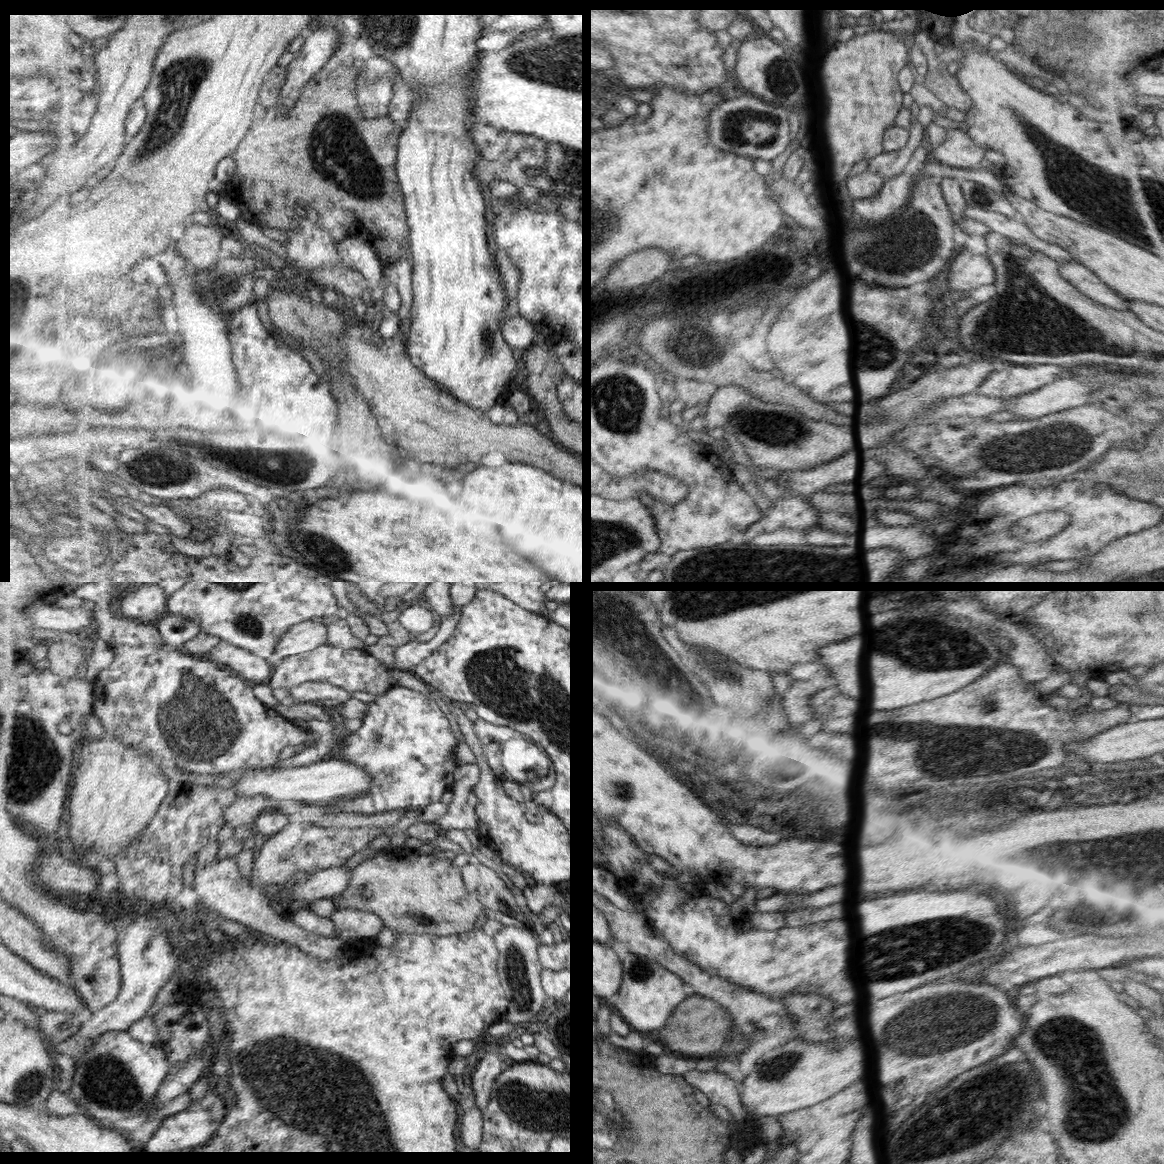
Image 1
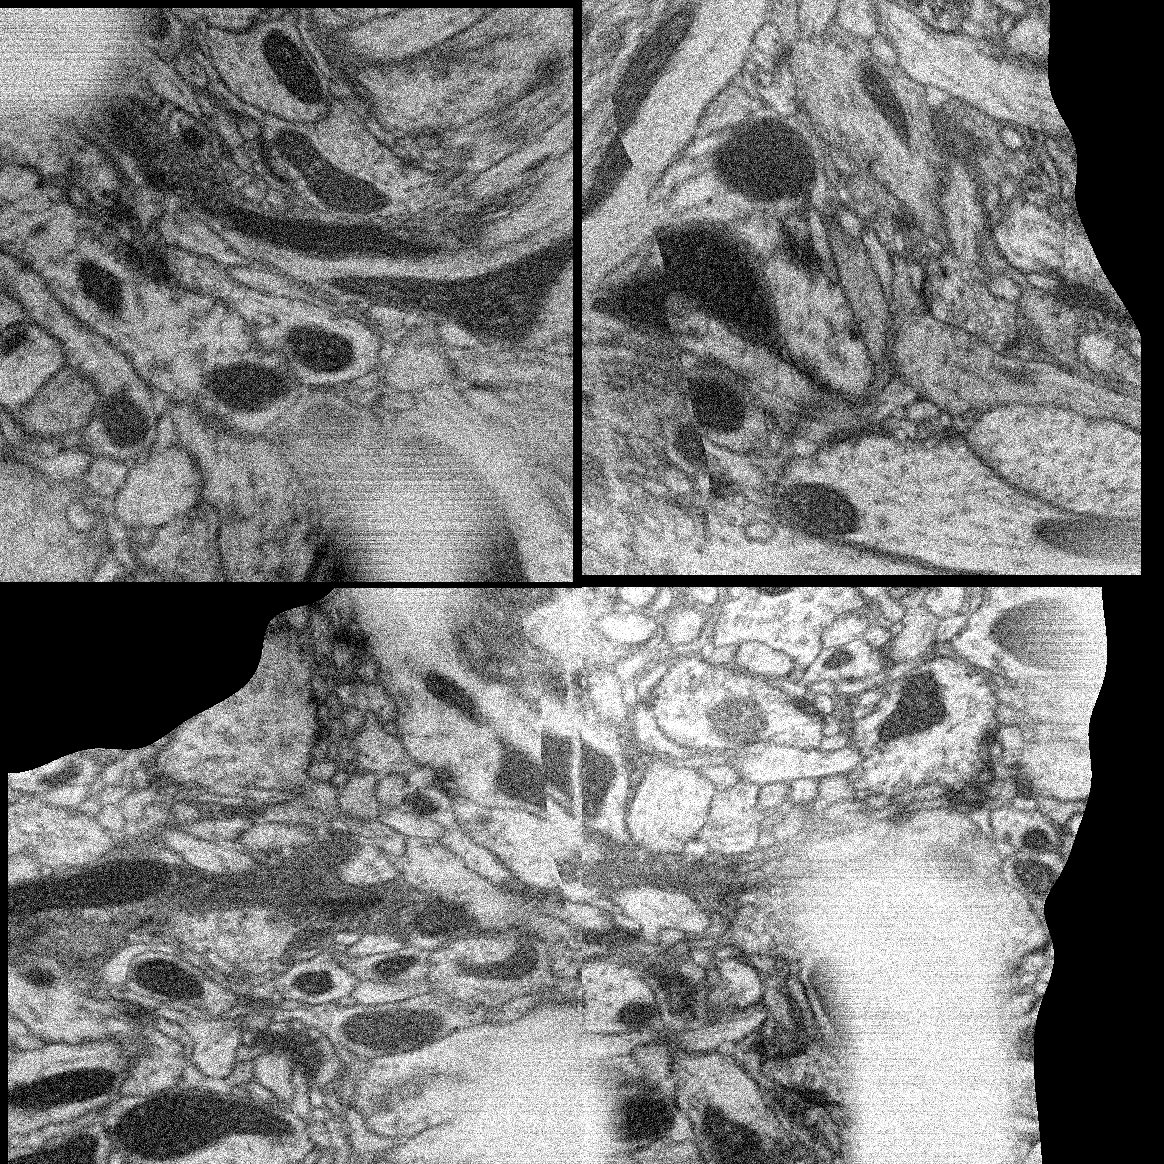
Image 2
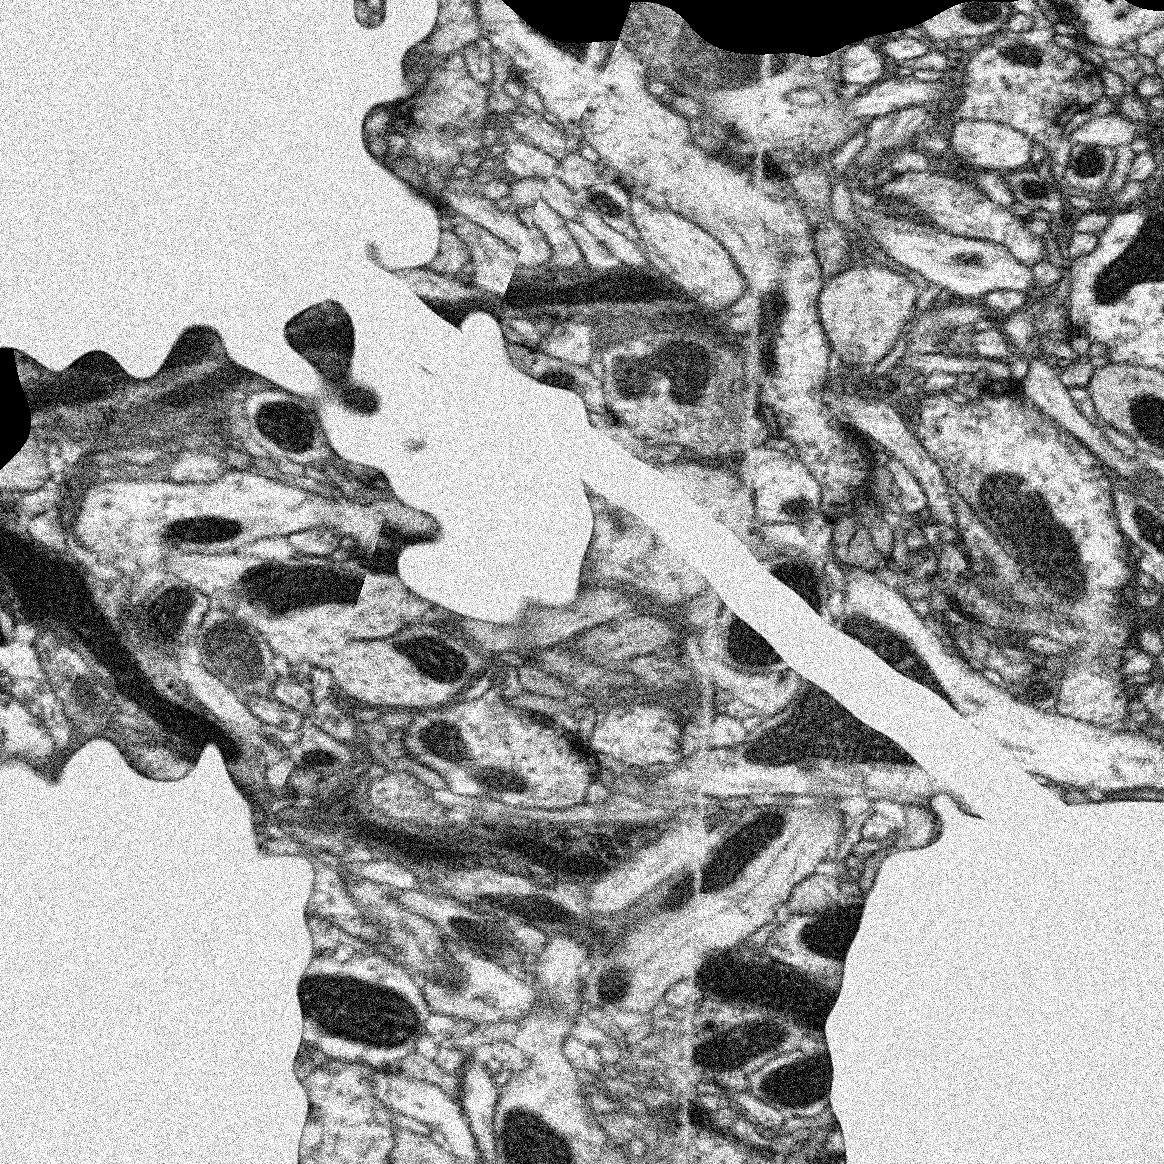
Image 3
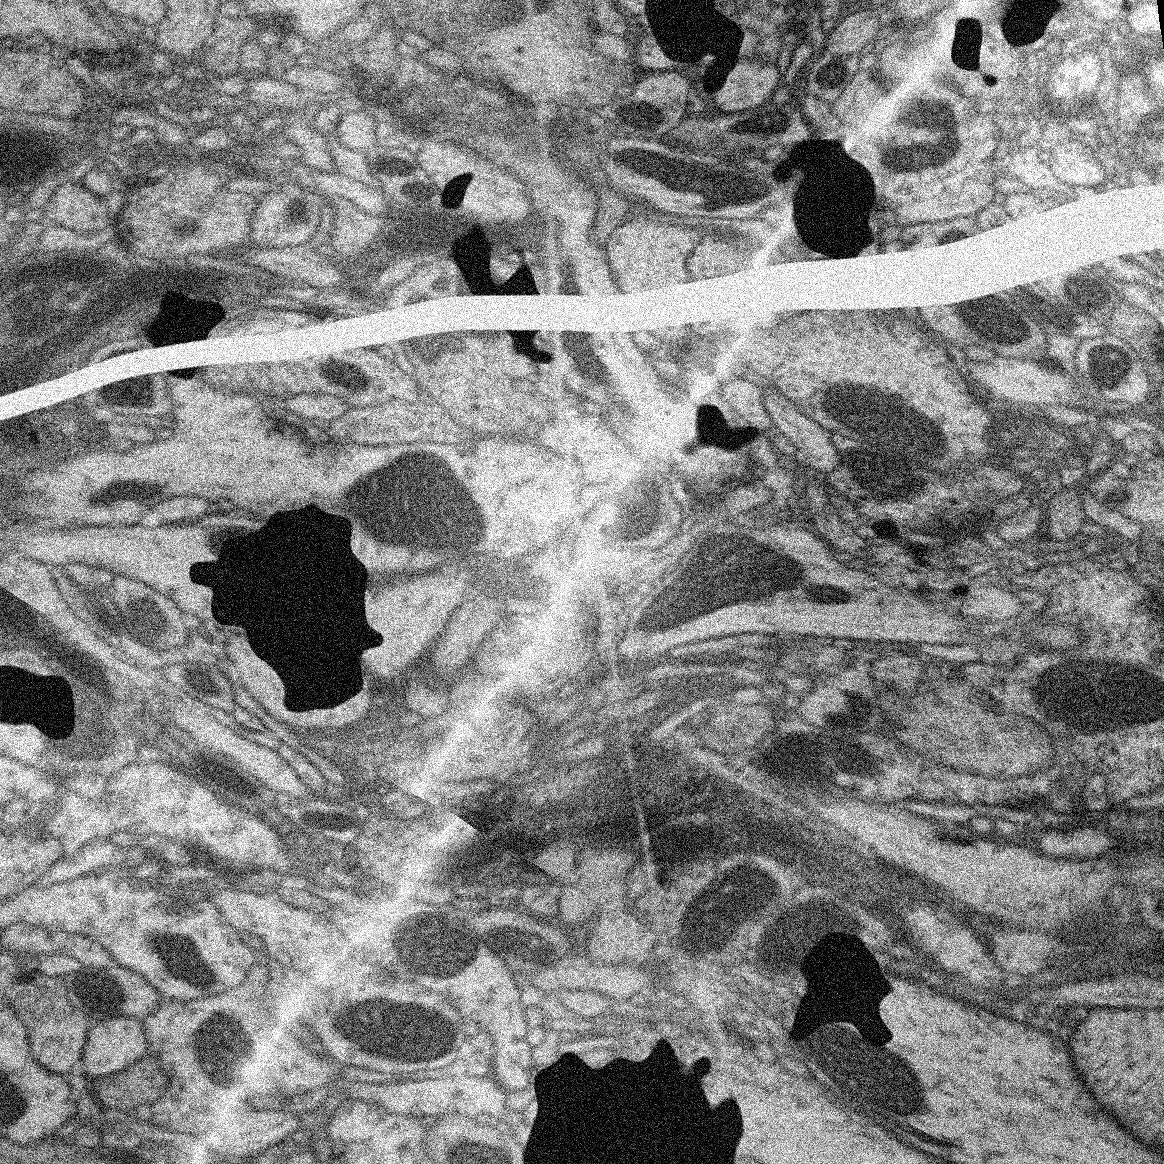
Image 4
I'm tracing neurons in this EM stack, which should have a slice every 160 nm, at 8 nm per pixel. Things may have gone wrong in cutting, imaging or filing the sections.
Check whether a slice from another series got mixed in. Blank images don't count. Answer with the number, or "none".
none

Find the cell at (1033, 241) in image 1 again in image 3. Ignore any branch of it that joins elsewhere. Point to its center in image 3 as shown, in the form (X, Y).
(558, 197)

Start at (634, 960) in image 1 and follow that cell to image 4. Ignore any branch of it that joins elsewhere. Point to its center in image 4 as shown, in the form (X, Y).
(111, 1046)

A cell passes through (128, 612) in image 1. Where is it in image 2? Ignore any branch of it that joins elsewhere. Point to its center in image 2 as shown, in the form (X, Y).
(684, 627)

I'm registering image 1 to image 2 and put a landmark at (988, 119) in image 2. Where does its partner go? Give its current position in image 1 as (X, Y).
(490, 134)

